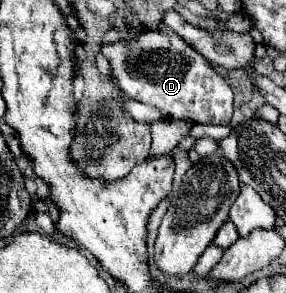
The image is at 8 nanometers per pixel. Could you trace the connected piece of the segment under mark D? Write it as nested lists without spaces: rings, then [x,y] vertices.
[[[152,30],[140,34],[138,38],[130,38],[130,42],[108,42],[102,46],[102,54],[110,62],[110,72],[122,86],[122,92],[128,98],[160,108],[164,114],[172,118],[190,118],[200,124],[228,124],[232,118],[232,90],[228,82],[214,70],[214,66],[202,58],[184,38],[178,34],[164,34],[160,30]]]

